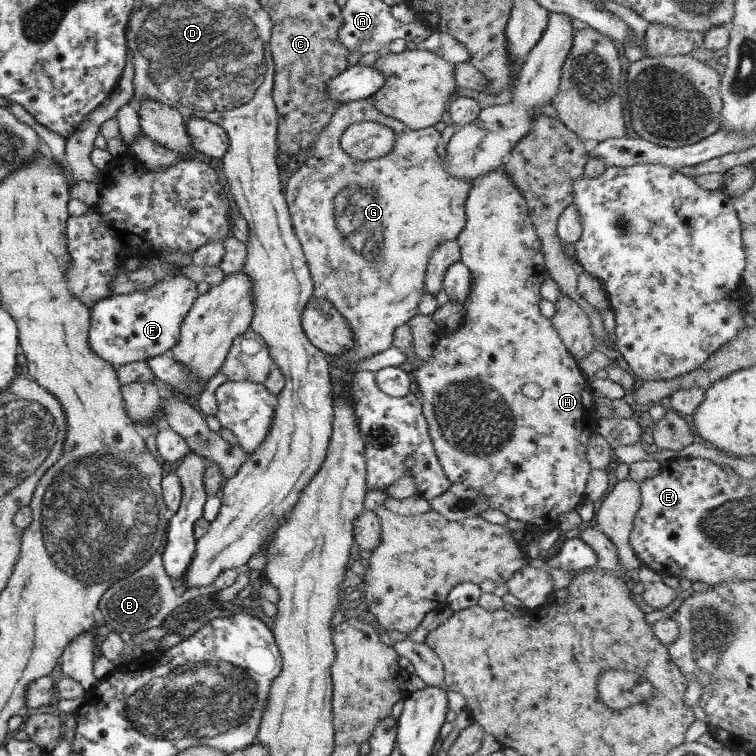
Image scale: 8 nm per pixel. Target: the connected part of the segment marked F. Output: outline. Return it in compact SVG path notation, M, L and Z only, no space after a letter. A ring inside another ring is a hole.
M180 274L162 279L149 289L123 295L110 293L90 308L90 350L114 368L169 353L178 342L179 326L197 296L196 284Z

